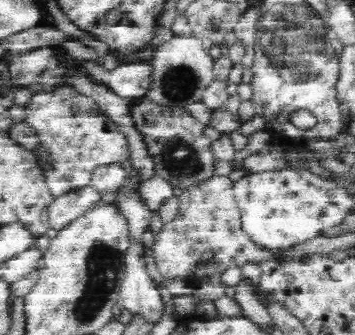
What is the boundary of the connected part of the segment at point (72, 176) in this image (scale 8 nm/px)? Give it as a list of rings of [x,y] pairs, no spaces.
[[[63,77],[51,89],[32,91],[31,99],[23,109],[23,123],[26,123],[37,137],[37,145],[30,149],[35,156],[37,167],[43,174],[45,183],[56,198],[73,190],[81,189],[90,183],[91,172],[102,165],[117,164],[130,157],[130,145],[125,134],[119,129],[117,122],[105,113],[99,102],[91,96],[83,95],[72,87]]]

